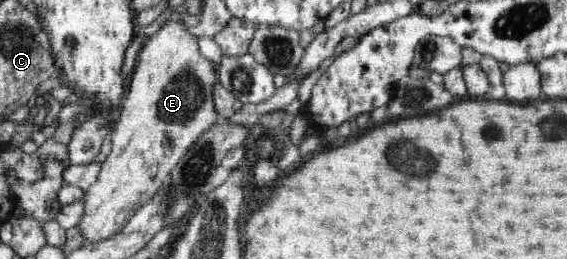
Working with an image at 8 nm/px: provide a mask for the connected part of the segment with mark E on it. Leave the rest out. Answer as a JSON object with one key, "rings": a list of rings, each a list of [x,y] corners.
{"rings":[[[171,19],[142,44],[136,56],[136,69],[132,71],[130,90],[120,100],[121,108],[111,134],[111,153],[101,166],[98,180],[84,191],[84,212],[79,227],[86,243],[106,240],[118,234],[132,216],[166,184],[170,171],[196,139],[221,119],[212,99],[216,71],[212,62],[199,52],[197,39],[177,19]]]}

